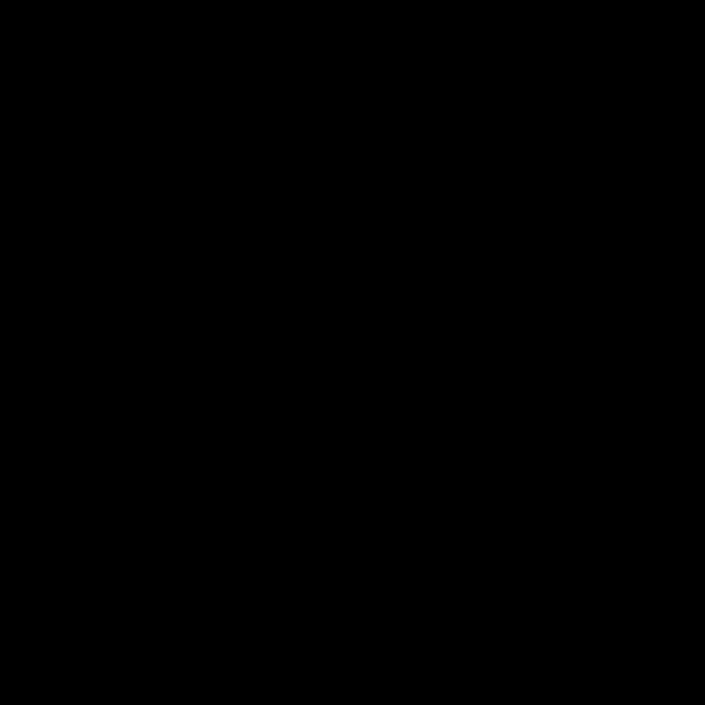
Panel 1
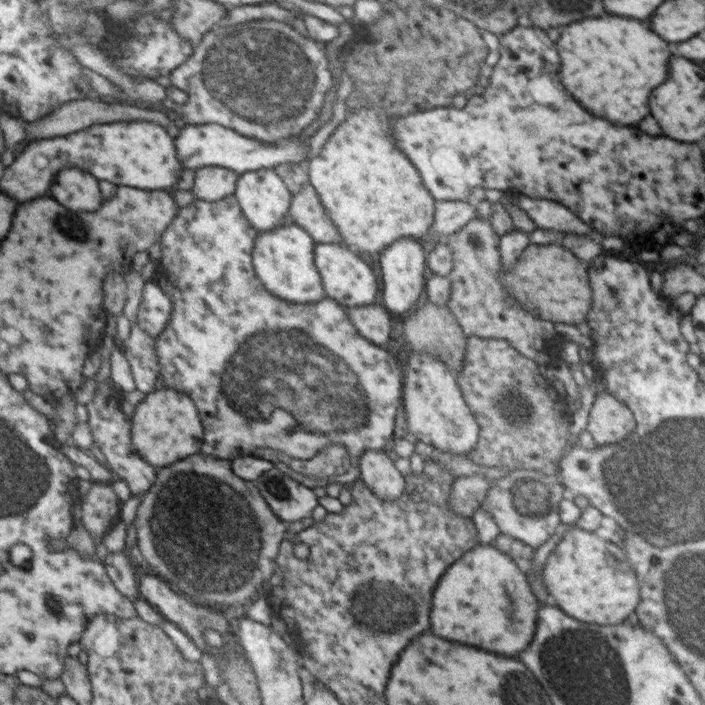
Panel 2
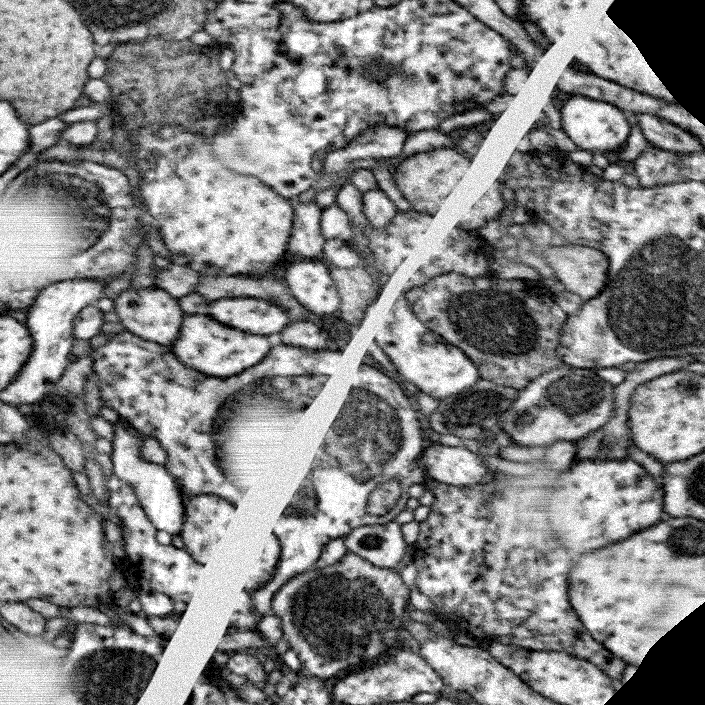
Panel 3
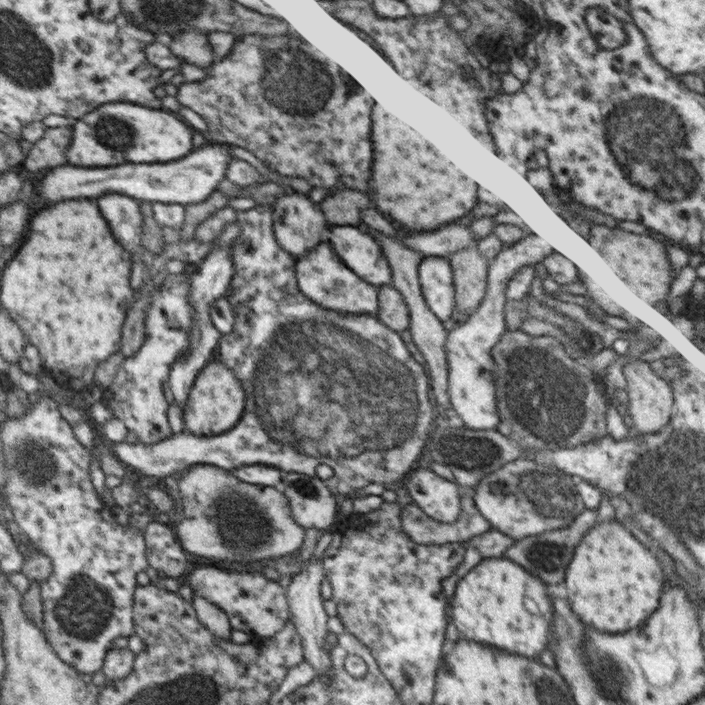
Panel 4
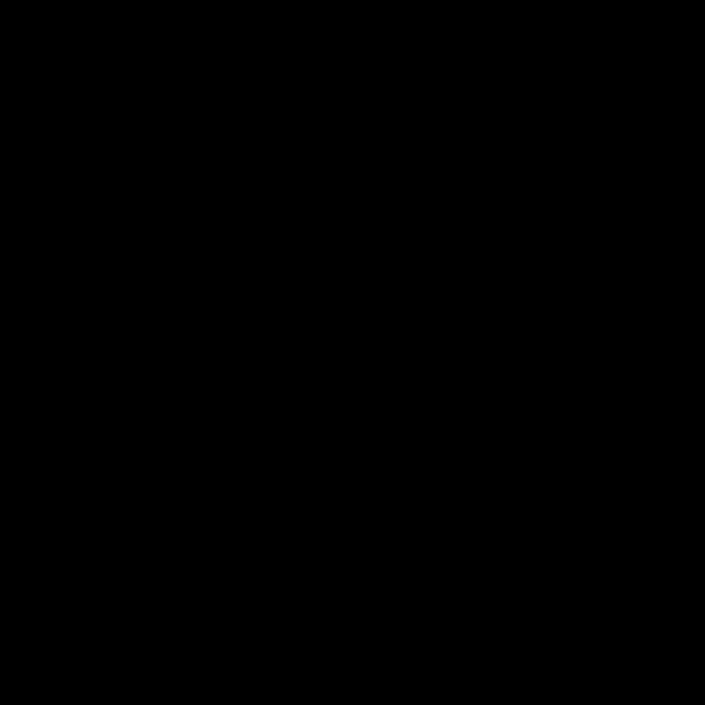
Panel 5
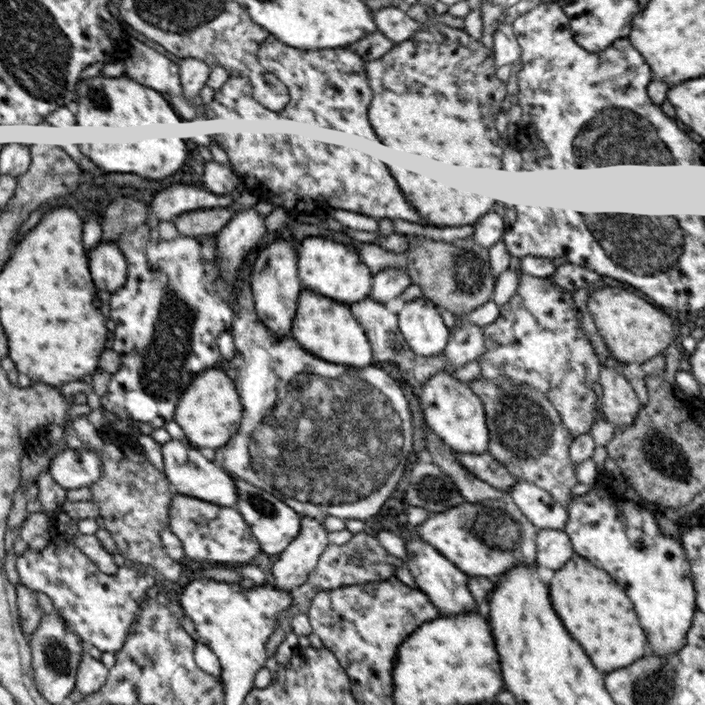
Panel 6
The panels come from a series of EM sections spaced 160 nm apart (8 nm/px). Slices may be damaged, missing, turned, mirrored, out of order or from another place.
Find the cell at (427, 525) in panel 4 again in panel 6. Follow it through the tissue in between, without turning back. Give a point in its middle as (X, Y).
(363, 560)

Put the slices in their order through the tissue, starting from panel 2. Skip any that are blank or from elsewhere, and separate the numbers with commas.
2, 3, 4, 6

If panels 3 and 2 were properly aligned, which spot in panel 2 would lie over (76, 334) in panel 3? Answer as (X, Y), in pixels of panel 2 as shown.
(195, 181)

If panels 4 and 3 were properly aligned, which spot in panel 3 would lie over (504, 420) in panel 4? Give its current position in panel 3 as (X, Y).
(471, 366)

